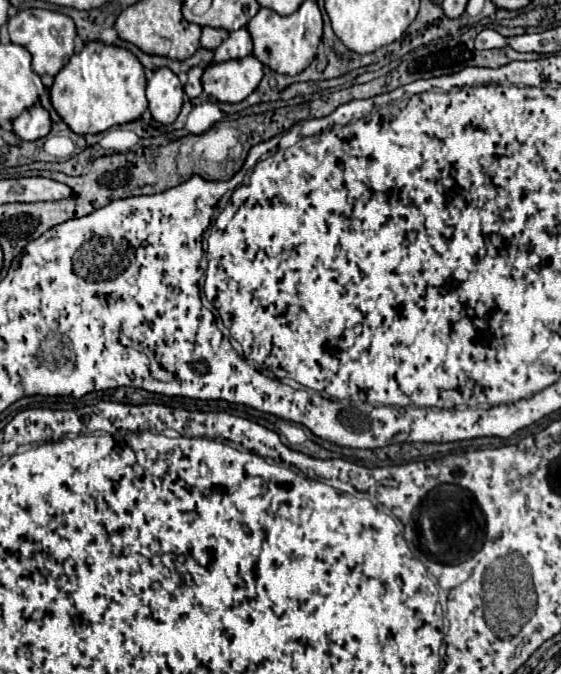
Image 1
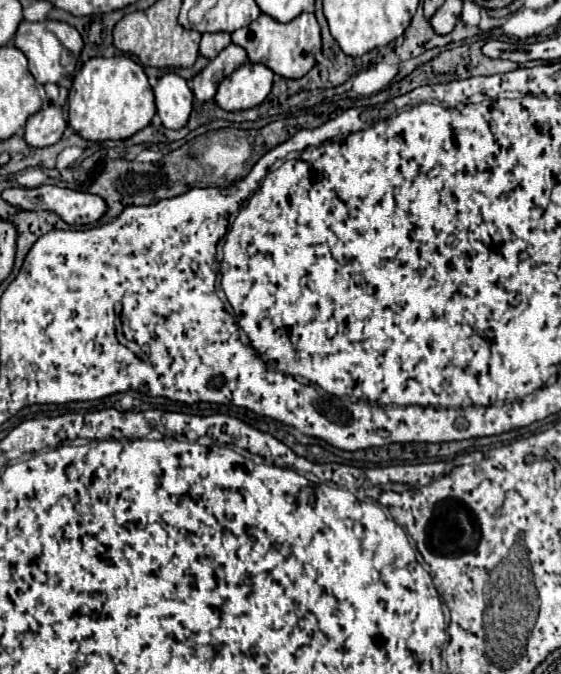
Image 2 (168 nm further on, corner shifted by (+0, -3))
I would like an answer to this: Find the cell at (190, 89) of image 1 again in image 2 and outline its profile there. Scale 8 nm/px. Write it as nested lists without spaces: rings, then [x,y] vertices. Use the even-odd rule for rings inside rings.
[[[231,43],[229,47],[225,47],[213,61],[209,61],[209,65],[199,75],[193,77],[191,89],[195,93],[195,99],[199,101],[213,99],[219,83],[243,63],[247,63],[247,53],[239,45]]]

